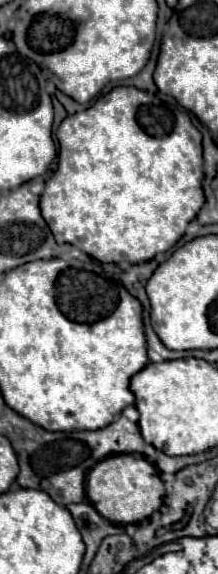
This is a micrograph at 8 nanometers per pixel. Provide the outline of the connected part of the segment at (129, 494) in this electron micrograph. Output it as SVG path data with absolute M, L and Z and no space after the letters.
M124 453L106 457L90 471L86 495L102 517L118 525L128 525L138 523L160 509L164 499L164 483L152 463L140 455Z

